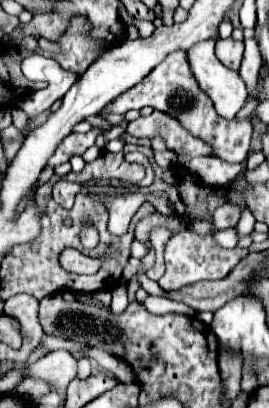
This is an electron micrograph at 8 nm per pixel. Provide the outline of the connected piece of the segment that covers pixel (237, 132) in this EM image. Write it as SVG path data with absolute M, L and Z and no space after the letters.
M184 50L172 52L140 84L136 84L136 88L130 88L128 92L116 96L108 106L104 106L104 112L126 114L126 110L142 108L142 106L152 106L154 110L160 110L160 112L176 118L182 124L182 128L186 128L192 136L204 140L212 148L212 156L216 156L224 162L242 162L248 156L252 122L236 120L236 118L226 120L214 112L212 100L202 90L198 90L198 82L188 66L188 56Z

